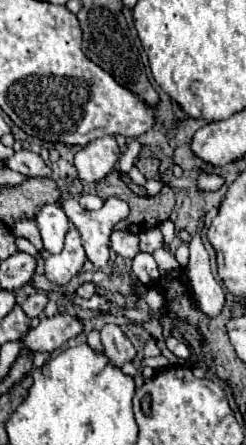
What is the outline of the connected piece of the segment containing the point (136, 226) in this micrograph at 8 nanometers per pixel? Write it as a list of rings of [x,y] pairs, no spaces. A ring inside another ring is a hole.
[[[118,171],[110,173],[110,183],[102,181],[102,189],[110,189],[110,197],[124,199],[130,205],[130,213],[126,217],[126,231],[130,233],[144,233],[148,229],[158,227],[166,221],[174,207],[174,193],[170,187],[164,187],[156,197],[138,197],[134,195],[126,183],[120,179]]]

